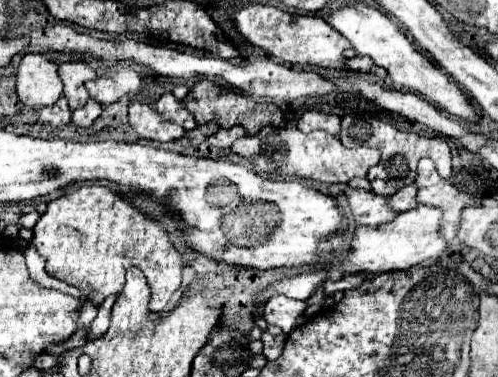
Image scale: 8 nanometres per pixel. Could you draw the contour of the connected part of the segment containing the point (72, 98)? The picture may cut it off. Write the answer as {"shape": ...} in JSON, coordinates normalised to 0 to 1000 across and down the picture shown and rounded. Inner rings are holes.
{"shape":[[[145,159],[145,164],[120,164],[116,180],[120,212],[129,218],[129,255],[145,292],[165,286],[169,271],[177,271],[181,249],[169,228],[173,212],[185,212],[193,202],[193,186],[177,175],[173,159]]]}

